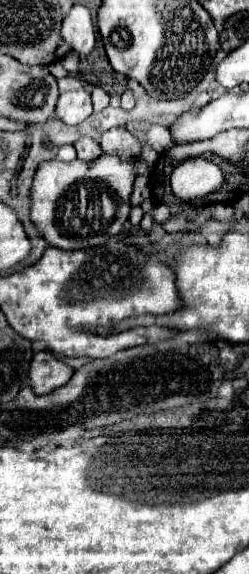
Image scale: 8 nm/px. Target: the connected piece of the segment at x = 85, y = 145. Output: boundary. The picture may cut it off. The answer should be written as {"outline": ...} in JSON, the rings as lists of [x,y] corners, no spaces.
{"outline":[[[80,137],[76,143],[74,143],[76,151],[78,151],[78,159],[82,161],[94,161],[98,155],[102,155],[102,149],[100,149],[100,143],[92,137]]]}

